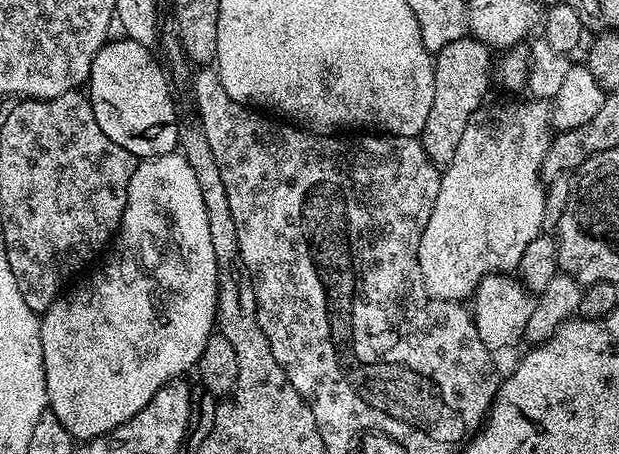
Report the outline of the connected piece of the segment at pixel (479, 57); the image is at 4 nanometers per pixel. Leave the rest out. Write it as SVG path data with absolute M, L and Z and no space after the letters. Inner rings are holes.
M463 37L444 45L434 55L434 92L432 93L432 110L428 113L428 121L424 121L424 129L420 136L424 153L439 169L445 169L452 161L456 148L460 146L463 135L472 113L483 106L486 94L492 83L491 48L486 47L479 39Z

